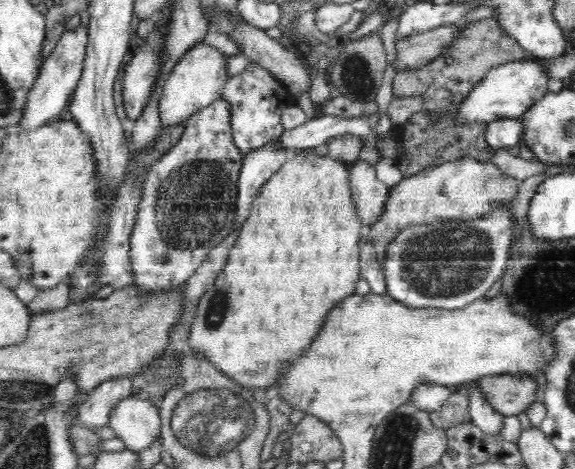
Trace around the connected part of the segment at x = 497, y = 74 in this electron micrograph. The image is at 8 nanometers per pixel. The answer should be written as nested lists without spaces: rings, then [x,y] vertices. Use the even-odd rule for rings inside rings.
[[[536,59],[496,66],[470,91],[468,98],[458,107],[454,122],[457,122],[457,126],[466,126],[472,122],[490,124],[502,119],[521,119],[537,99],[544,98],[549,92],[549,80]]]

